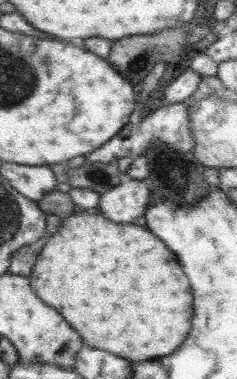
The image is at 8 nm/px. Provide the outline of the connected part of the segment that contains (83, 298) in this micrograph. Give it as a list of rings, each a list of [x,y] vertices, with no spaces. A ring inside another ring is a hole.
[[[76,211],[62,220],[28,276],[36,295],[60,311],[88,347],[110,351],[132,363],[172,353],[186,339],[192,319],[190,285],[176,257],[145,226],[116,223],[99,211]]]

